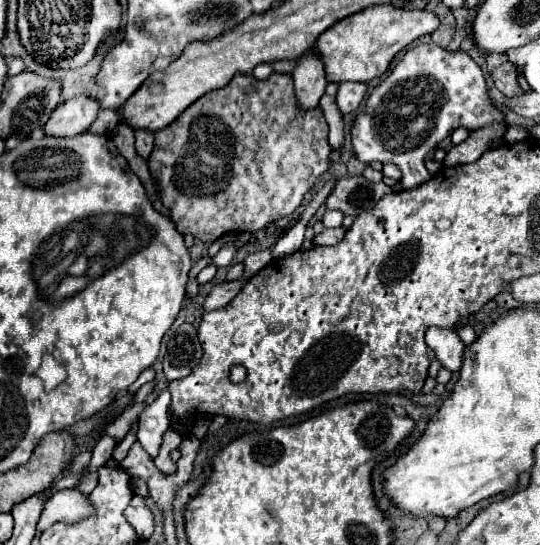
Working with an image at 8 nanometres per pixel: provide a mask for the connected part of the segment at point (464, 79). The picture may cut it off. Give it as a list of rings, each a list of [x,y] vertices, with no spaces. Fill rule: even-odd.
[[[421,44],[407,50],[407,54],[397,62],[391,74],[371,92],[365,108],[359,112],[359,116],[353,122],[351,140],[357,160],[361,160],[363,164],[371,164],[371,162],[395,164],[401,170],[401,190],[409,190],[421,186],[431,178],[425,167],[425,158],[455,128],[463,126],[469,132],[473,132],[497,124],[507,126],[507,118],[497,106],[493,106],[481,68],[465,52],[449,52],[445,48],[439,48],[437,44]]]

